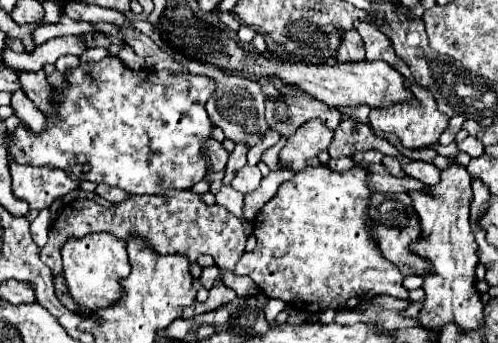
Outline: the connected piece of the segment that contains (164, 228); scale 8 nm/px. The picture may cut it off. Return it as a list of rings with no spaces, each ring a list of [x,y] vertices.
[[[169,189],[169,197],[167,195],[131,195],[127,201],[115,203],[109,209],[89,199],[67,203],[61,209],[57,221],[53,223],[53,229],[49,233],[49,243],[41,249],[43,263],[53,273],[61,273],[63,267],[59,261],[59,249],[63,241],[67,241],[67,237],[81,237],[93,231],[109,231],[119,239],[139,235],[161,255],[185,253],[191,263],[195,263],[199,255],[207,253],[215,259],[215,265],[221,271],[223,285],[231,287],[237,293],[237,297],[253,297],[259,291],[249,277],[237,277],[233,273],[235,263],[243,255],[245,241],[247,241],[241,221],[221,205],[211,205],[211,207],[205,205],[201,197],[193,191]]]

